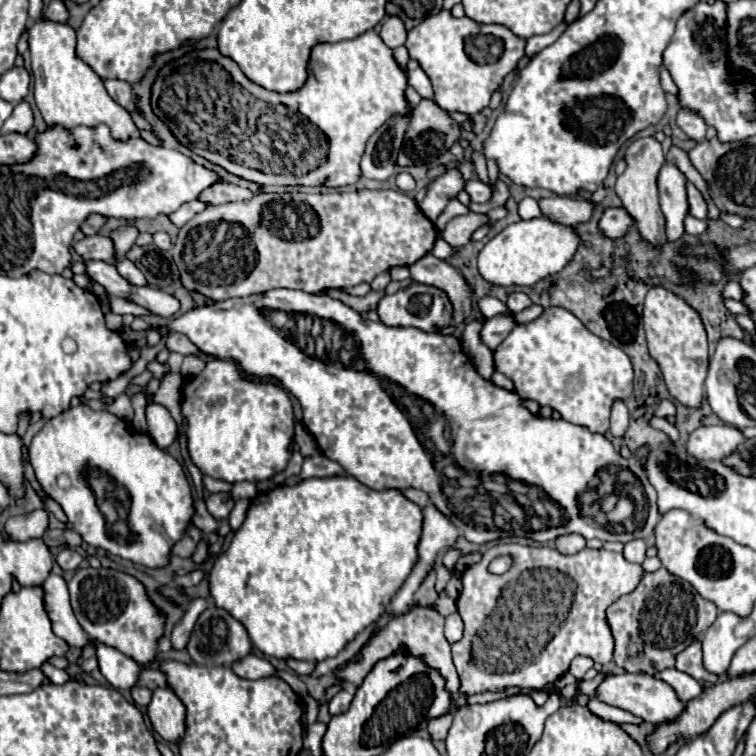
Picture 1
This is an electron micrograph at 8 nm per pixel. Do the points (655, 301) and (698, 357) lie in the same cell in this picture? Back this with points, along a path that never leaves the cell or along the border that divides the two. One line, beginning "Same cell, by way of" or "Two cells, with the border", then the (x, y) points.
Same cell, by way of (664, 312), (675, 321), (689, 342)

